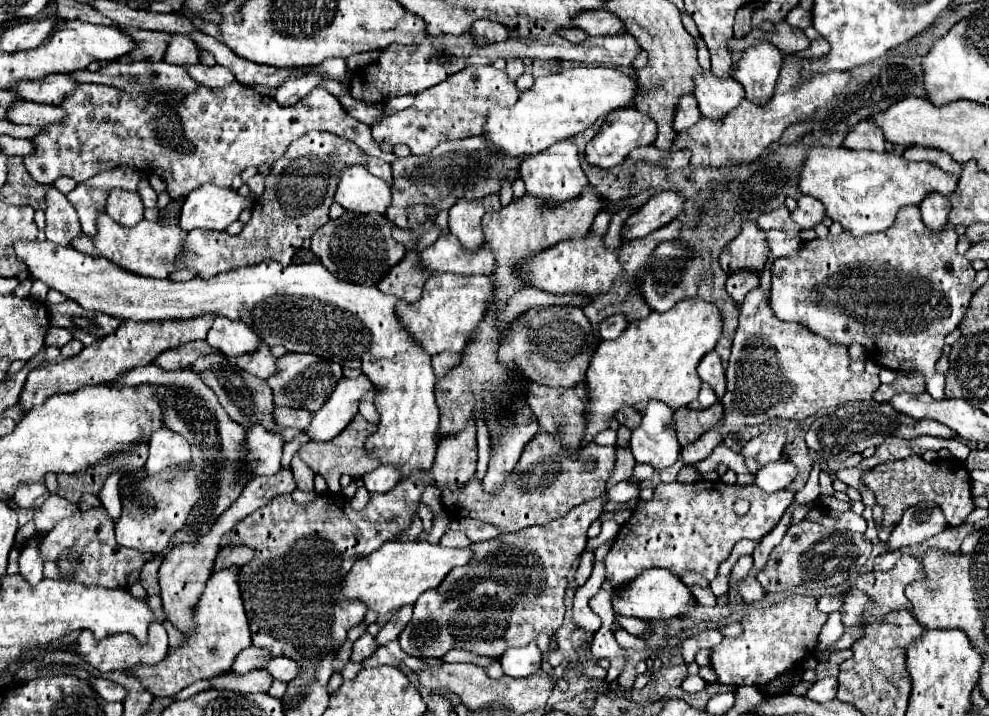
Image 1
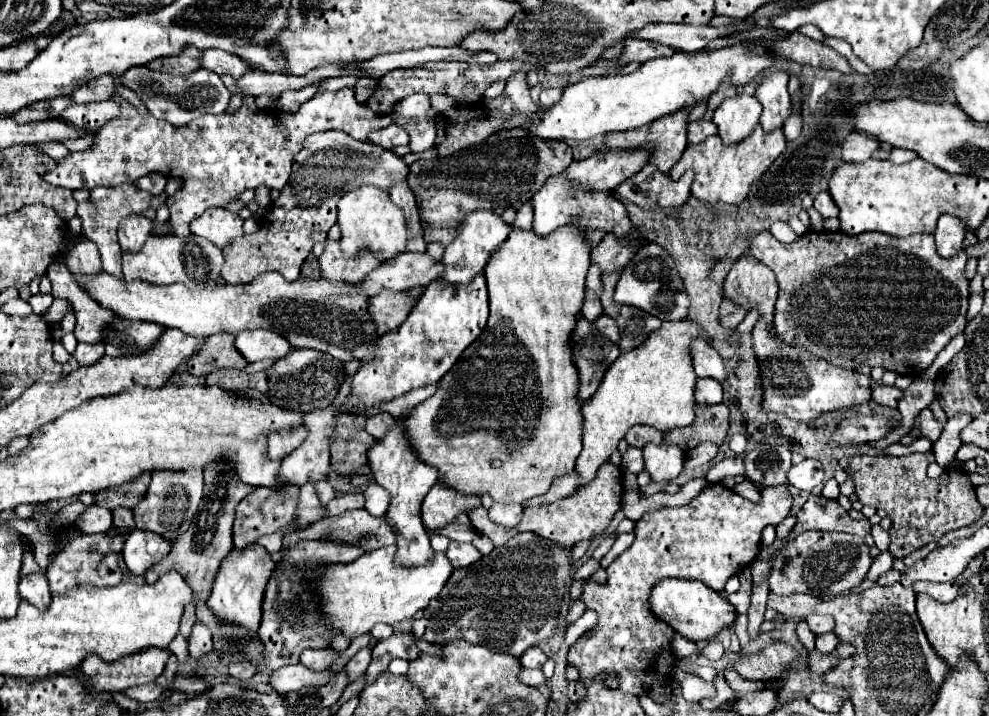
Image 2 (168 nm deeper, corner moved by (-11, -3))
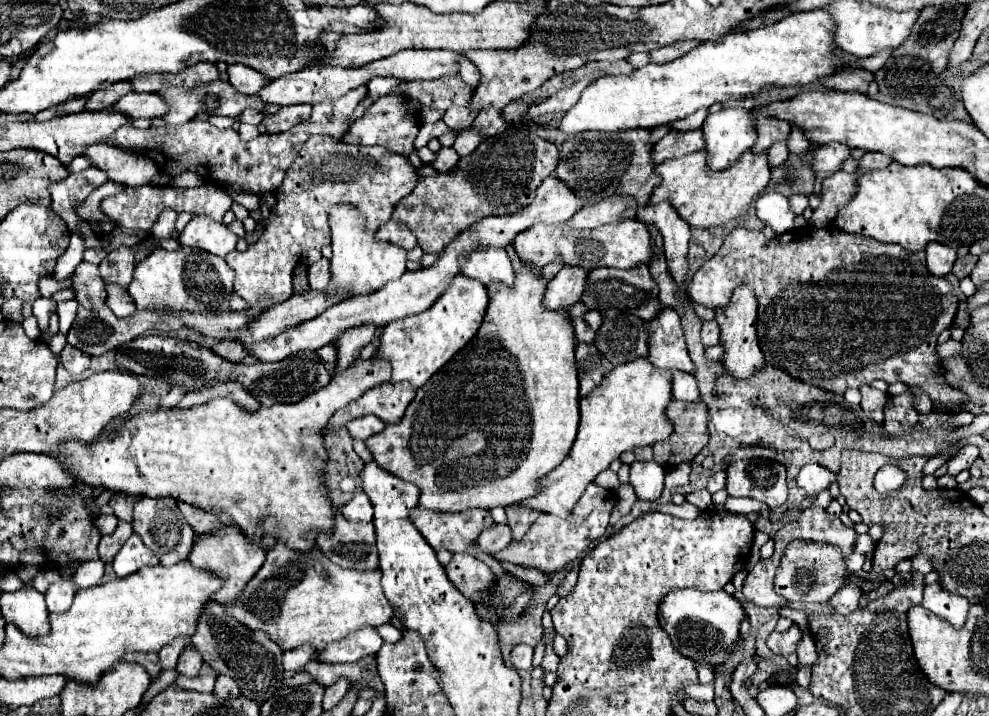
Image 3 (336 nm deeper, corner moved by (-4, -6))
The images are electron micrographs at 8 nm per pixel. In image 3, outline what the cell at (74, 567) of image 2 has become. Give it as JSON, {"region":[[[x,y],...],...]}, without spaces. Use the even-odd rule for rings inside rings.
{"region":[[[62,572],[60,580],[54,582],[46,596],[46,606],[50,612],[66,612],[74,600],[74,594],[78,592],[76,584],[72,584],[72,572]]]}

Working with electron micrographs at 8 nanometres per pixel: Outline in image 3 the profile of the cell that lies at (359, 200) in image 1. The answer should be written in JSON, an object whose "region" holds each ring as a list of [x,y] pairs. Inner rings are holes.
{"region":[[[336,204],[328,218],[332,230],[332,282],[328,290],[342,288],[352,294],[370,294],[406,272],[406,250],[398,244],[376,240],[356,204]]]}

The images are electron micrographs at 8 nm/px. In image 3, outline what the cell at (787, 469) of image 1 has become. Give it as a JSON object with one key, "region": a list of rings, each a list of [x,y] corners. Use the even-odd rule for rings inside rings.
{"region":[[[806,464],[800,468],[800,472],[796,476],[796,484],[800,488],[804,488],[808,494],[818,494],[818,492],[830,488],[832,482],[836,482],[836,474],[822,468],[820,464]]]}

